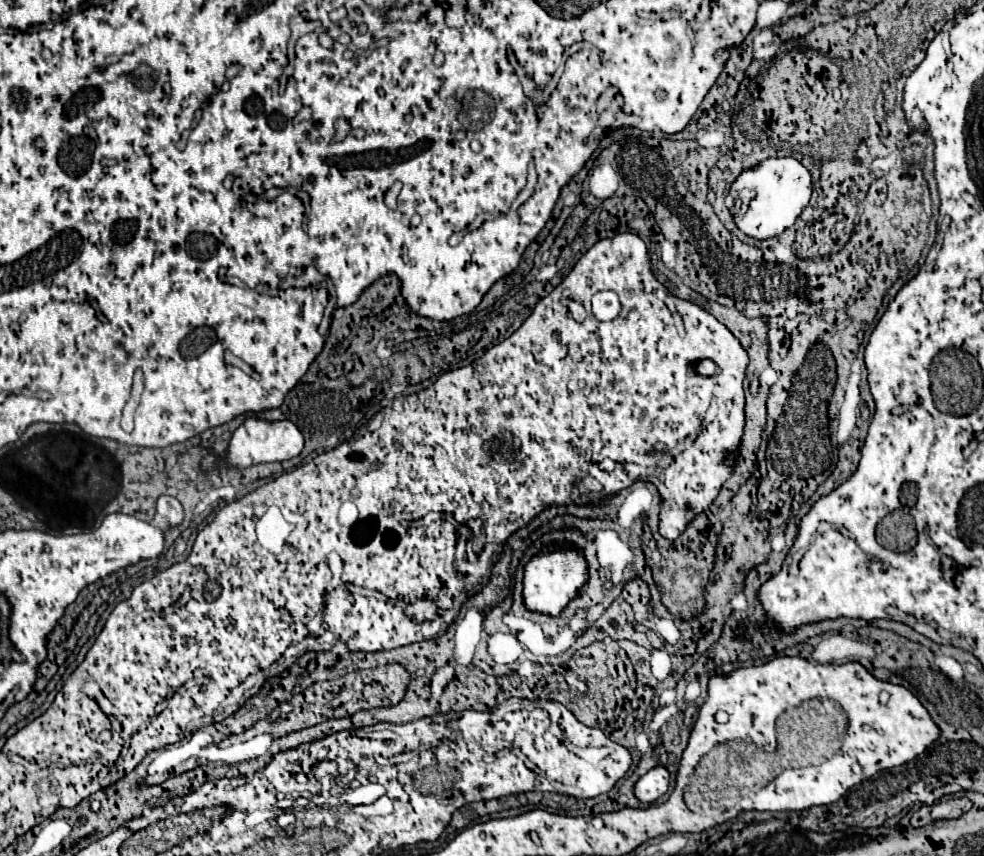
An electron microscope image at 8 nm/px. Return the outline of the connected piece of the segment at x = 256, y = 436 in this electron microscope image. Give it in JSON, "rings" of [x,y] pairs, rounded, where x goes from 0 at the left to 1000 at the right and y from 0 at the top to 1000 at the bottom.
{"rings":[[[254,486],[236,507],[236,514],[232,519],[232,540],[238,547],[250,547],[266,540],[287,540],[287,537],[301,535],[307,528],[307,523],[309,523],[309,509],[299,493],[295,491],[272,493],[272,491]]]}

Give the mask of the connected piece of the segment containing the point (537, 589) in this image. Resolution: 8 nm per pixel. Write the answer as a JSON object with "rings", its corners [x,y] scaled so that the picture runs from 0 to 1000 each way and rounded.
{"rings":[[[563,636],[563,638],[553,638],[549,647],[541,650],[535,661],[533,661],[533,710],[537,715],[547,715],[559,722],[569,720],[579,701],[583,701],[589,694],[589,687],[598,682],[598,657],[593,652],[593,645],[583,640],[581,636]]]}

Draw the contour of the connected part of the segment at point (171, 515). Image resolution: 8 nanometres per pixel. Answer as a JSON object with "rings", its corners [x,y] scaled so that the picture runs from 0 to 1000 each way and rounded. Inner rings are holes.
{"rings":[[[169,579],[169,607],[171,607],[171,614],[181,614],[183,610],[185,610],[185,603],[187,598],[185,598],[185,589],[179,584],[179,582],[175,582],[175,579]]]}

